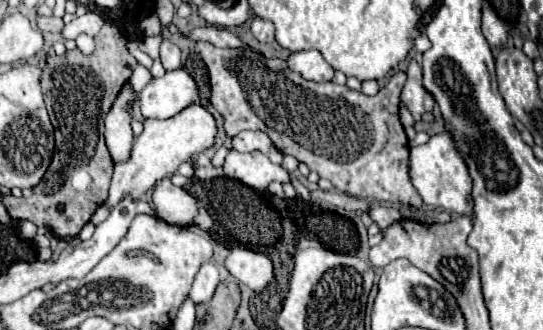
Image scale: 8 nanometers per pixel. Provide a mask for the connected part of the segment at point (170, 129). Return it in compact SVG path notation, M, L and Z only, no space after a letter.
M193 104L193 108L185 108L185 112L179 112L177 116L169 120L145 120L143 132L135 138L129 158L125 162L115 164L115 172L113 172L111 186L109 186L109 196L103 202L103 206L111 210L125 196L131 196L133 200L143 198L147 192L153 190L157 180L175 174L179 164L191 160L195 154L213 146L215 136L217 136L215 120L201 104Z

